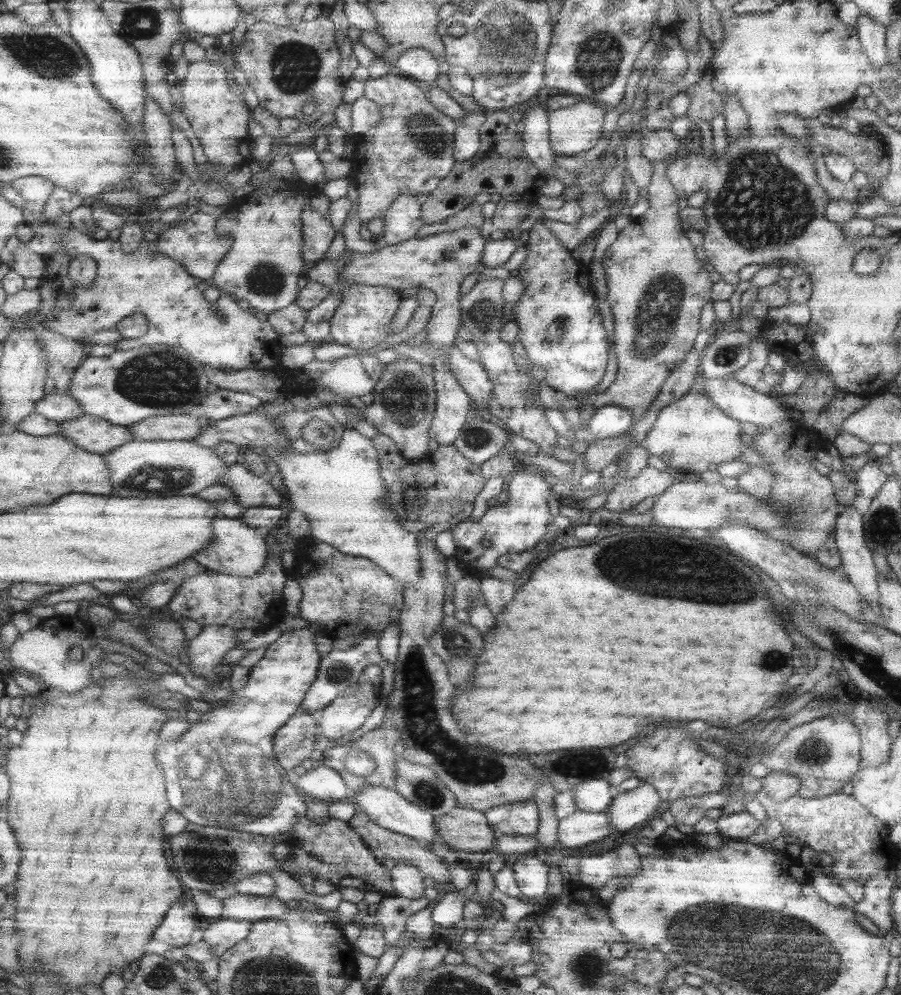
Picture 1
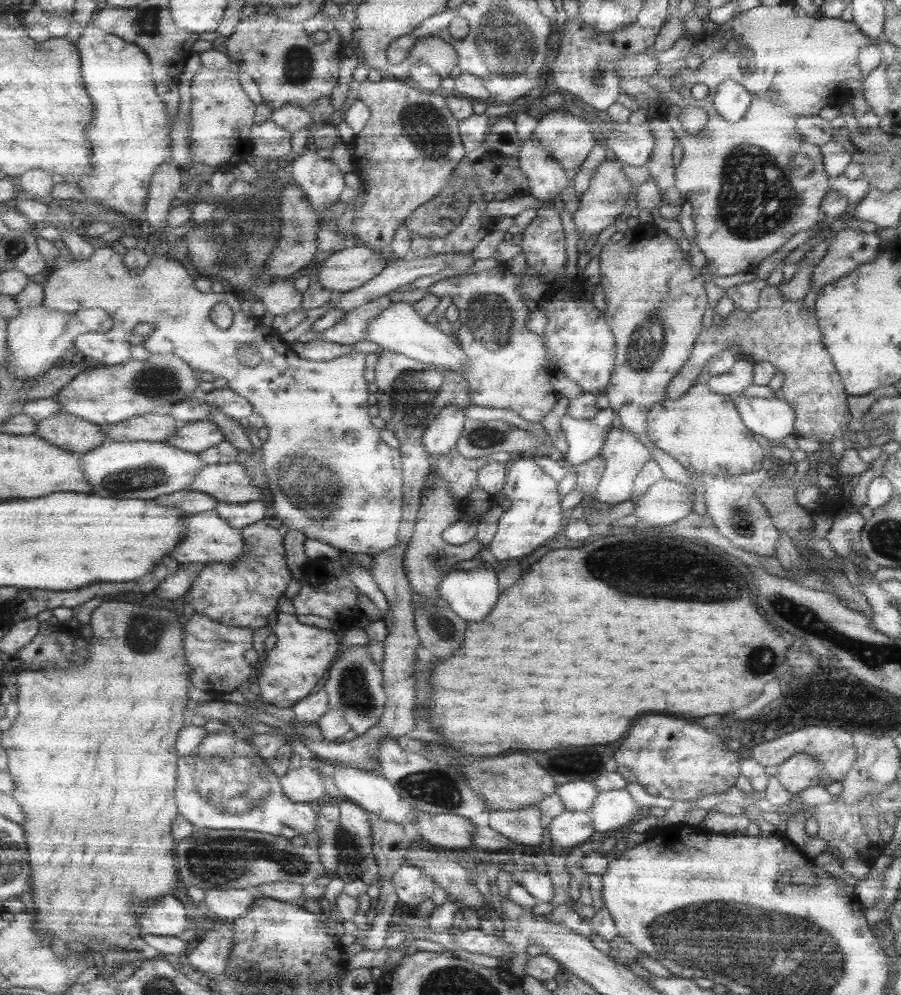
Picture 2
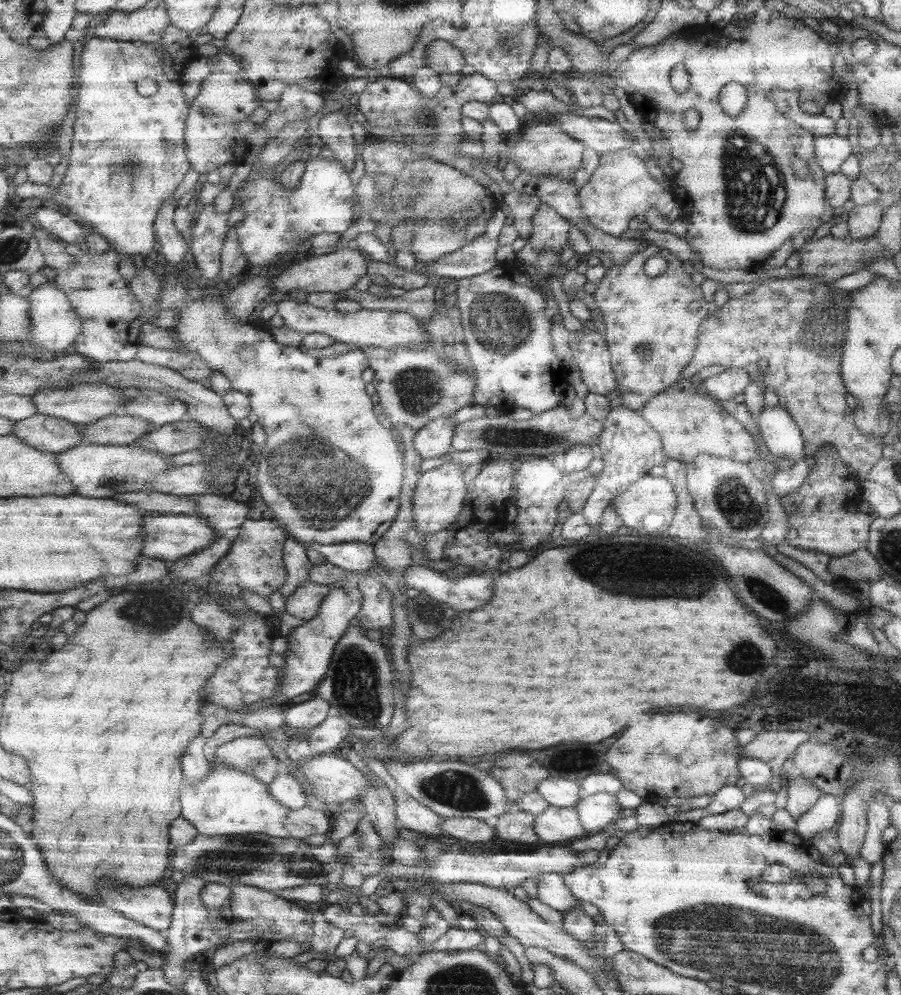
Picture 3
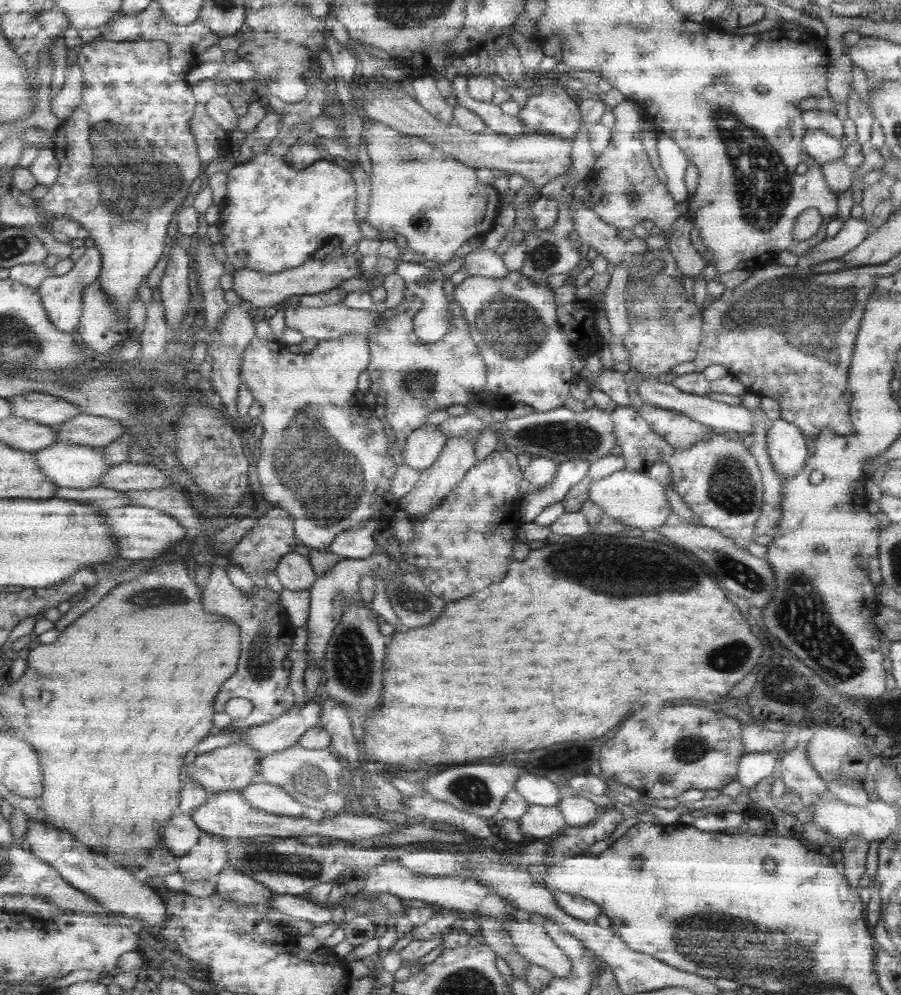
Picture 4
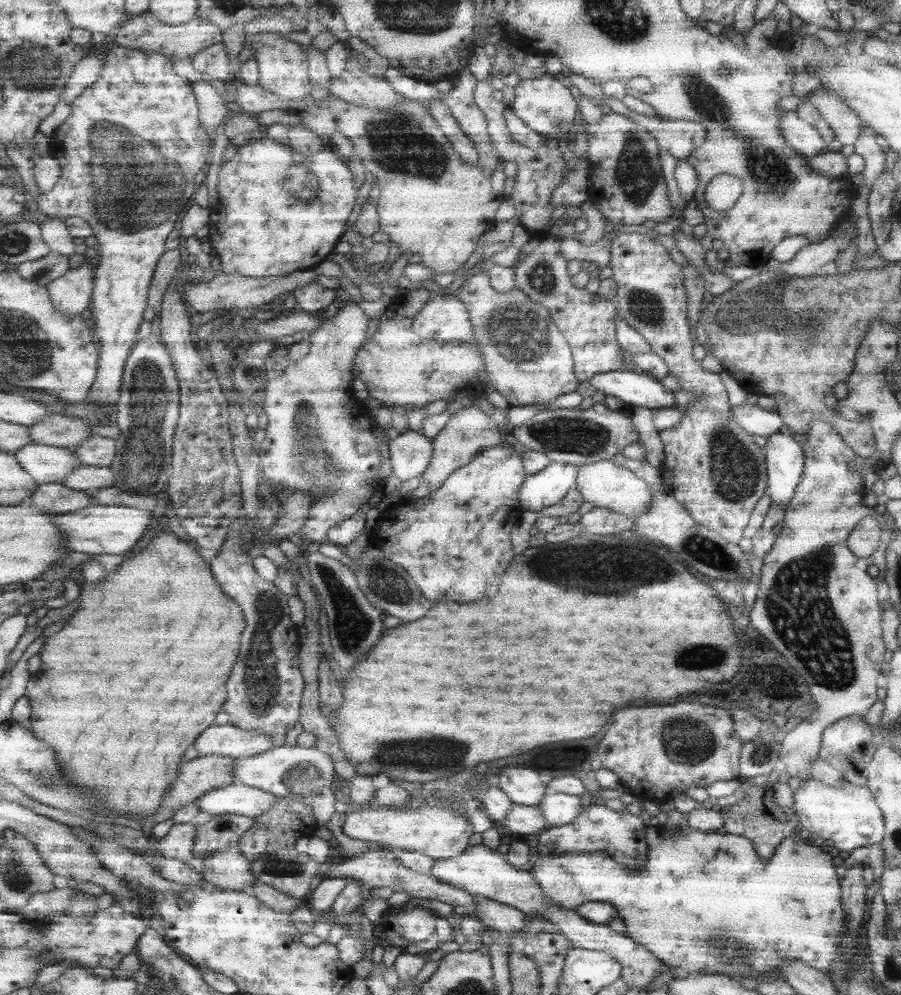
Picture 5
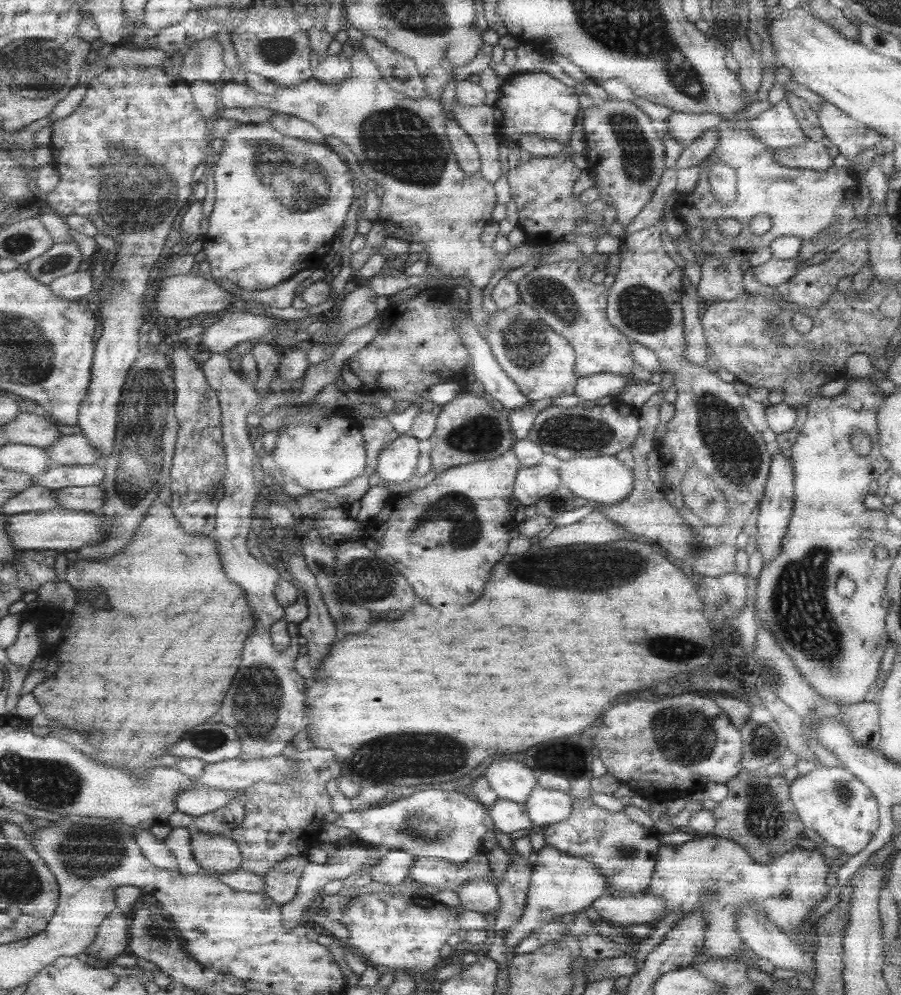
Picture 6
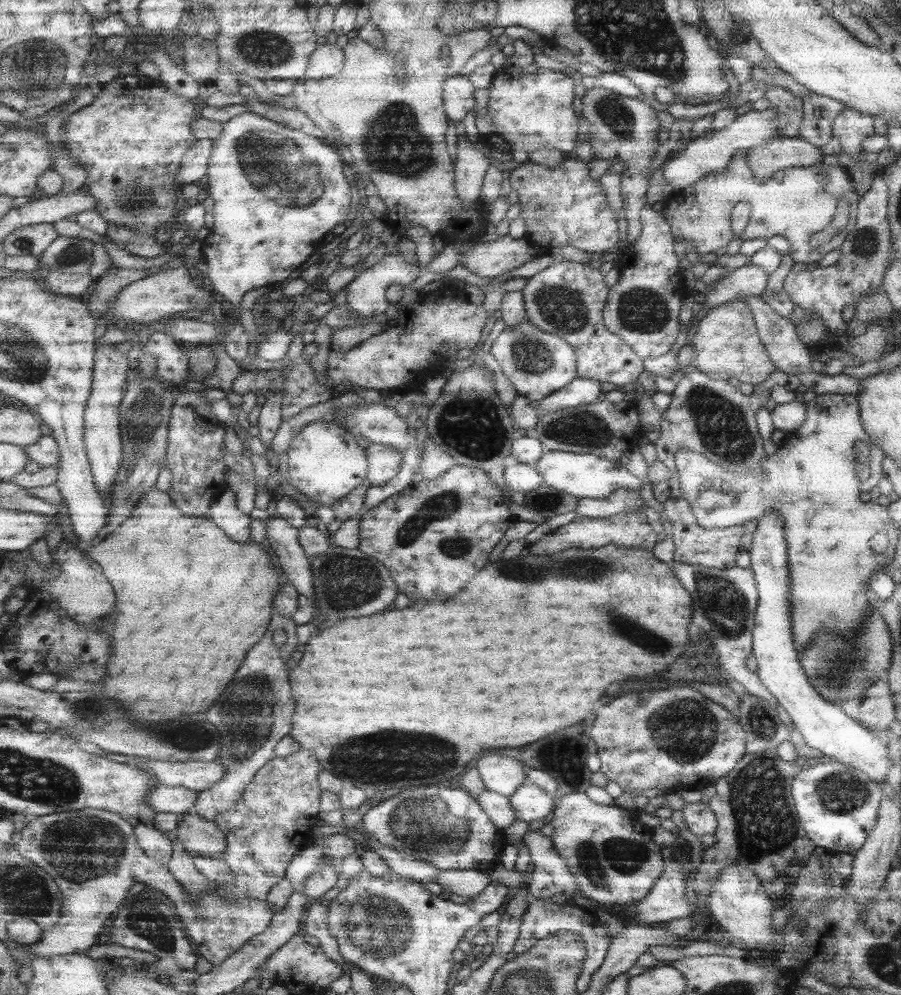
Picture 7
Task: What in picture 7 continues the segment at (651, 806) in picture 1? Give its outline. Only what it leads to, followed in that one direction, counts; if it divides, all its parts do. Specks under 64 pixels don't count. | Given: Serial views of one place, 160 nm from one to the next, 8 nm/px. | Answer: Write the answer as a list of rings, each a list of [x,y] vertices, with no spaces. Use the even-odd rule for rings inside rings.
[[[524,782],[509,796],[516,818],[529,823],[533,820],[548,819],[555,806],[555,798],[535,785]]]

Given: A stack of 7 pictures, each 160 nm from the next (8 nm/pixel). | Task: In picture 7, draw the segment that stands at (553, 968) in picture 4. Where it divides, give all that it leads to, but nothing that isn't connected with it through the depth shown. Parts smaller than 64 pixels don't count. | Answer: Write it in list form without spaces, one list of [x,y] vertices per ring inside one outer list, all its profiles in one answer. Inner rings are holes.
[[[445,870],[438,874],[436,882],[443,886],[446,893],[464,896],[471,901],[492,884],[492,878],[483,871]]]

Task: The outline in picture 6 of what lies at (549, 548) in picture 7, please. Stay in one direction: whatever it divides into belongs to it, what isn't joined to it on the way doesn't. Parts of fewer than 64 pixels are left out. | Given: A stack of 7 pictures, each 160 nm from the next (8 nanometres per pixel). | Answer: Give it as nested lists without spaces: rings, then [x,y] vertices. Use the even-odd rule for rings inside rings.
[[[593,511],[587,516],[578,520],[576,523],[557,527],[552,526],[546,532],[544,532],[539,537],[538,545],[541,548],[553,548],[553,547],[565,547],[572,544],[587,544],[598,545],[603,544],[603,542],[609,542],[609,540],[614,541],[617,539],[633,539],[631,534],[624,531],[624,528],[615,524],[612,520],[609,520],[608,516],[605,516],[602,512]]]

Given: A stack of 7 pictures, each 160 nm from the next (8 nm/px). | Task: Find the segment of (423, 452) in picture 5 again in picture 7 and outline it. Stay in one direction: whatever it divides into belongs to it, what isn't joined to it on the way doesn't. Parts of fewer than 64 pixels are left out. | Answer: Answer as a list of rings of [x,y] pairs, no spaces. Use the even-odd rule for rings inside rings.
[[[370,444],[366,448],[369,461],[368,478],[372,486],[383,486],[401,474],[404,454],[386,444]]]

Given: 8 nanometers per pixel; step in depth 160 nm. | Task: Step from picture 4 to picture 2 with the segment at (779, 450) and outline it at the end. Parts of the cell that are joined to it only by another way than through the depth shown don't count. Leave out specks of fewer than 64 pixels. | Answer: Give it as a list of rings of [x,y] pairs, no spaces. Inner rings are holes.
[[[731,396],[741,422],[753,436],[767,438],[779,444],[782,438],[793,434],[793,409],[778,398]]]

